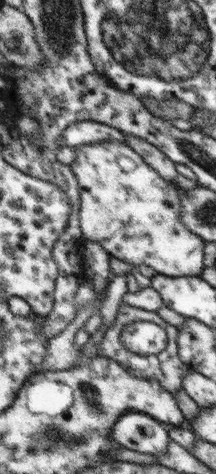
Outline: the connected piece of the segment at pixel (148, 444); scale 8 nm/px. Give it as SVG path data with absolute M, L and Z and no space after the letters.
M137 411L121 415L111 427L109 439L119 442L123 448L153 456L167 451L171 441L163 422Z

